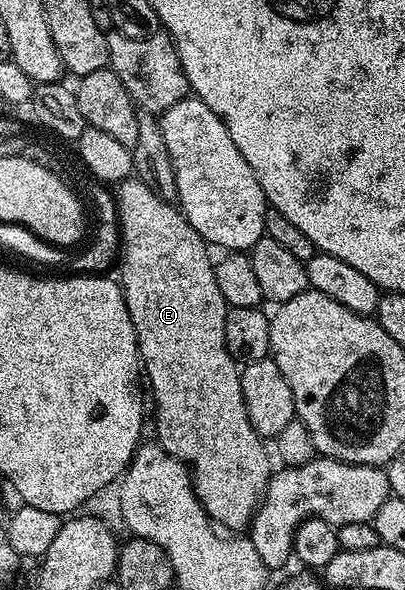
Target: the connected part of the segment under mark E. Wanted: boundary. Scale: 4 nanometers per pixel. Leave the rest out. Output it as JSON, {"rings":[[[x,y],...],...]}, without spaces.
{"rings":[[[123,179],[114,194],[122,244],[118,282],[134,325],[142,375],[151,402],[156,402],[155,438],[163,451],[181,459],[191,471],[194,493],[213,524],[229,527],[232,533],[243,532],[240,530],[251,524],[264,502],[274,466],[269,448],[264,448],[265,440],[250,425],[250,417],[246,417],[241,368],[226,349],[226,317],[230,308],[222,297],[222,289],[218,289],[214,259],[208,256],[209,244],[189,225],[179,206],[158,197],[141,179]]]}

